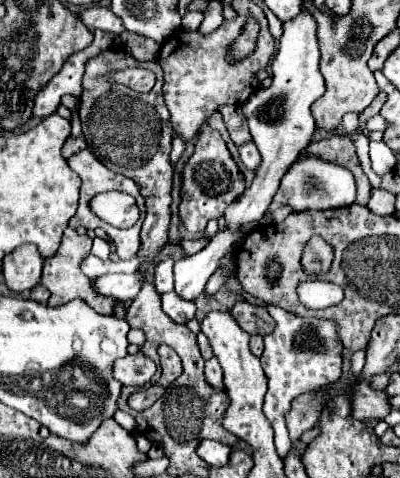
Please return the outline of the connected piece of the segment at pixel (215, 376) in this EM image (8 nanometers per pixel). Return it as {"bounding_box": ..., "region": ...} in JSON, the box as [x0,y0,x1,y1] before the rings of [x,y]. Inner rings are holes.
{"bounding_box":[205,358,223,388],"region":[[[211,358],[211,360],[205,362],[205,380],[213,388],[223,388],[223,372],[221,372],[221,366],[219,366],[217,358]]]}

